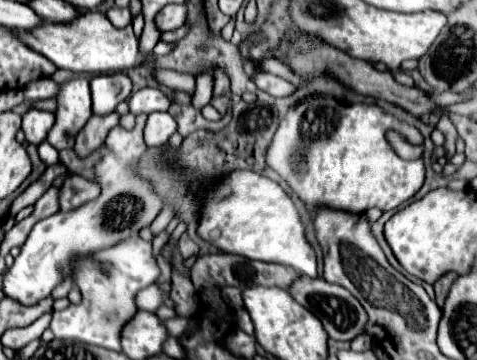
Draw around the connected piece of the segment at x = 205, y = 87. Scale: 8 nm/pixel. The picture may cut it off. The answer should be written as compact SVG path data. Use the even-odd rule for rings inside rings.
M209 71L200 74L196 78L196 92L192 98L192 105L201 110L205 105L210 103L213 93L214 73Z

